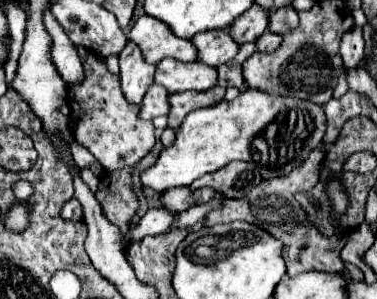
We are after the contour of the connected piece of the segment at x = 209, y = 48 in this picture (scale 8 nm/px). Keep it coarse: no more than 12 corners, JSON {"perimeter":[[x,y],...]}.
{"perimeter":[[205,31],[191,41],[211,67],[235,59],[239,45],[229,31]]}

